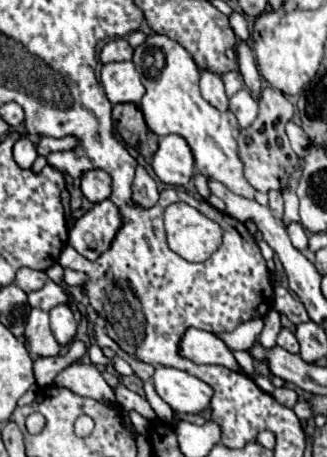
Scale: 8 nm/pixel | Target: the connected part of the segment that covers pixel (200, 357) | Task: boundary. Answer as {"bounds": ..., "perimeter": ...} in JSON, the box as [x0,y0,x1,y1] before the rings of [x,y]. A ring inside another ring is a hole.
{"bounds":[181,328,241,372],"perimeter":[[[197,328],[187,330],[183,334],[181,354],[193,360],[195,364],[219,364],[233,372],[241,372],[241,366],[237,364],[231,348],[227,348],[227,344],[213,332],[205,332]]]}

